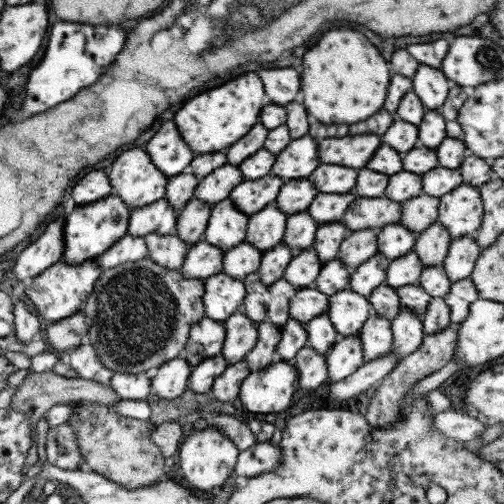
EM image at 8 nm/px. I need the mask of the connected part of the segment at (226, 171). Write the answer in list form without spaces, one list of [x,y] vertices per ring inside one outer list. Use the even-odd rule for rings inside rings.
[[[225,164],[207,177],[200,178],[195,186],[192,199],[199,200],[209,206],[227,199],[231,189],[243,181],[240,171],[235,166]]]

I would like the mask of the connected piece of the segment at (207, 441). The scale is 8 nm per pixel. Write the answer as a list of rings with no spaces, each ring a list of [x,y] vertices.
[[[206,426],[200,431],[194,430],[185,437],[177,448],[177,464],[181,472],[181,483],[189,489],[210,492],[213,488],[223,486],[223,482],[234,470],[238,450],[223,432],[215,430],[213,426]]]

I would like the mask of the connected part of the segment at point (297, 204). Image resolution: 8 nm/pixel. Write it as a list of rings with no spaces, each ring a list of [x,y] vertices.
[[[306,179],[283,182],[274,204],[282,214],[290,216],[306,211],[317,193]]]

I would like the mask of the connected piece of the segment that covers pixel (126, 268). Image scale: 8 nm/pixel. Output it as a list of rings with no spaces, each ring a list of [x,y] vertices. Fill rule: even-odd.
[[[145,257],[103,270],[99,279],[93,284],[93,290],[80,307],[87,324],[87,334],[83,341],[91,344],[99,362],[103,366],[108,366],[114,373],[141,374],[149,368],[155,368],[163,362],[181,356],[191,324],[199,322],[204,316],[201,302],[203,281],[184,280],[179,271],[162,267]]]

